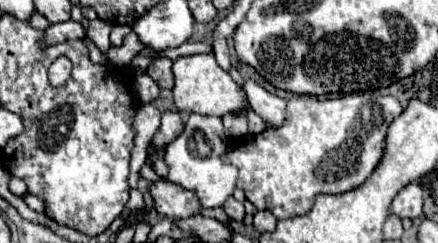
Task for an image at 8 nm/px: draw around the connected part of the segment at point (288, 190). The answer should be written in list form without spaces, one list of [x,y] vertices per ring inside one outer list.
[[[371,90],[342,95],[329,93],[322,97],[293,95],[287,101],[287,117],[283,125],[265,125],[265,129],[259,135],[247,135],[239,139],[239,145],[227,151],[223,159],[239,169],[239,189],[245,191],[245,197],[259,211],[271,211],[275,219],[305,215],[311,211],[317,195],[347,193],[351,189],[361,187],[369,179],[369,175],[383,159],[387,129],[401,113],[403,107],[393,95],[375,95]]]

